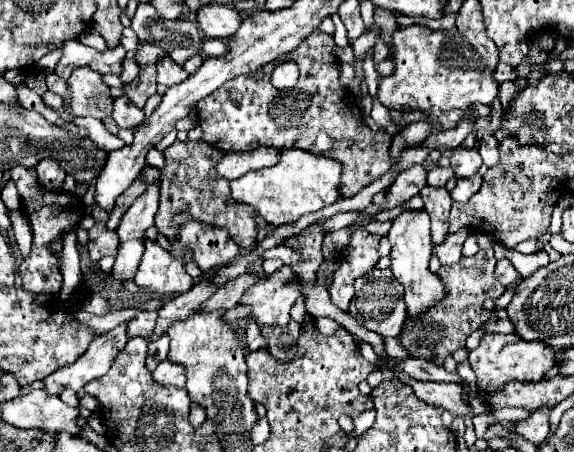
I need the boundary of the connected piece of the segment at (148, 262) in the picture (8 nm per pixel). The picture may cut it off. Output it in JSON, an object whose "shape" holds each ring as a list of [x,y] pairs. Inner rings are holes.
{"shape":[[[149,239],[145,241],[143,260],[133,282],[153,294],[185,294],[195,284],[195,280],[185,272],[181,260],[171,258],[167,250]]]}

